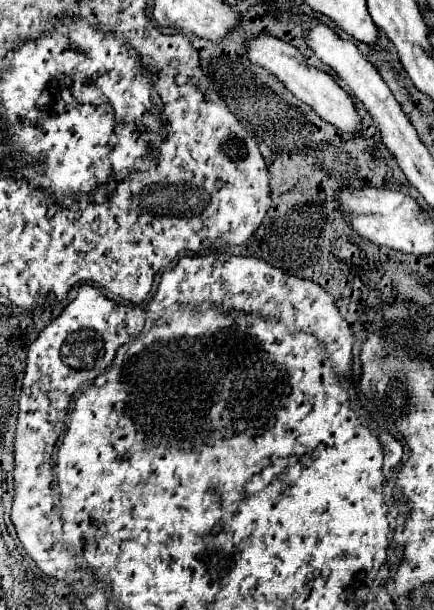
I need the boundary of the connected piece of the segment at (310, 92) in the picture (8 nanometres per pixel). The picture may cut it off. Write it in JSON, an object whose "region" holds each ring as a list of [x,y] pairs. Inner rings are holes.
{"region":[[[262,33],[258,37],[248,37],[244,41],[244,47],[246,47],[244,55],[250,59],[252,65],[258,65],[258,67],[270,71],[272,75],[276,75],[292,95],[296,95],[300,101],[310,105],[314,109],[314,113],[318,113],[324,121],[336,125],[338,129],[348,129],[350,133],[358,131],[360,119],[358,119],[356,107],[352,103],[352,97],[342,87],[338,87],[338,83],[328,73],[324,73],[316,67],[310,67],[306,63],[304,55],[294,45]]]}

